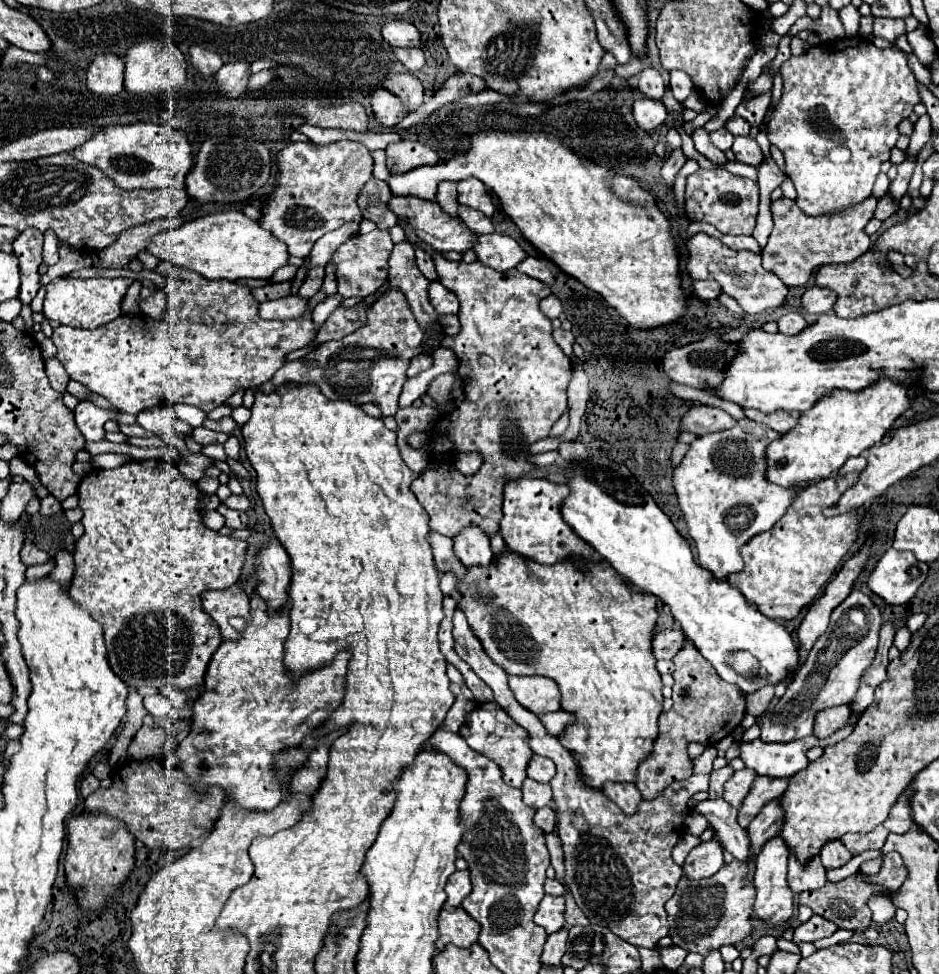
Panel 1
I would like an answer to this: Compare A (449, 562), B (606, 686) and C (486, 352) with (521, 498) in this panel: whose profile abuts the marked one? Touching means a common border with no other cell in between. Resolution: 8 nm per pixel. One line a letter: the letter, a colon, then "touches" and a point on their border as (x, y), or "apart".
A: apart
B: touches (542, 562)
C: touches (502, 498)

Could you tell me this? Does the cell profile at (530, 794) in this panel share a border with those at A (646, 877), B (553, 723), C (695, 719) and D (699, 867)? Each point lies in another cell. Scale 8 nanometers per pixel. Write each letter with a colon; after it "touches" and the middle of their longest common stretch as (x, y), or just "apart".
A: touches (552, 791)
B: apart
C: apart
D: apart

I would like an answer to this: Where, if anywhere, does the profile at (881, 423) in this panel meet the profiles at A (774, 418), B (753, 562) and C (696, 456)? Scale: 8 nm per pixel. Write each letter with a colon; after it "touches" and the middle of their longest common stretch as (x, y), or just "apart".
A: touches (793, 427)
B: touches (818, 481)
C: touches (765, 468)

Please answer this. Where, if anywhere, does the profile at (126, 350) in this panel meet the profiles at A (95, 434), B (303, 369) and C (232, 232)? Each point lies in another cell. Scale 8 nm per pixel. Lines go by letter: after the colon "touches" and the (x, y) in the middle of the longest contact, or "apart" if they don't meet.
A: touches (126, 412)
B: touches (273, 375)
C: touches (202, 274)

